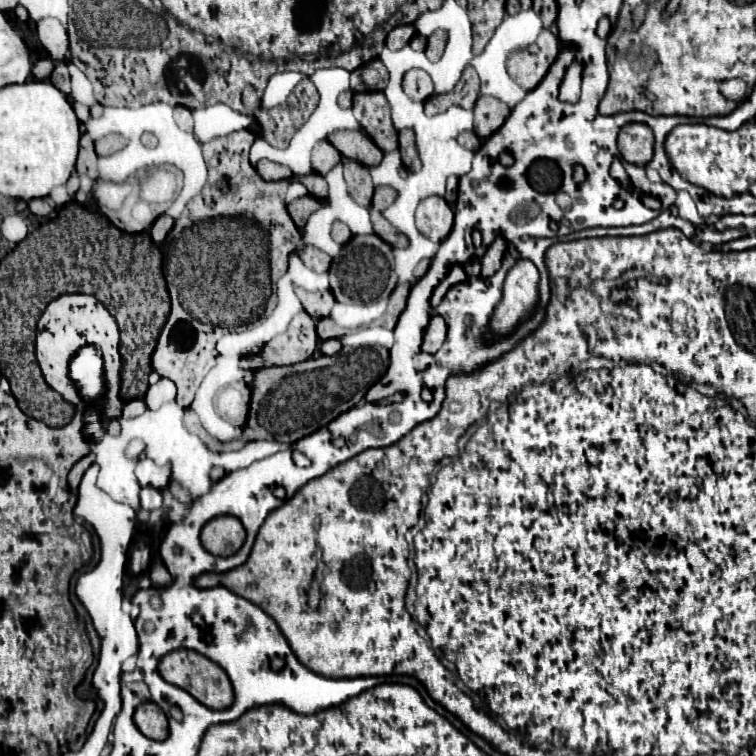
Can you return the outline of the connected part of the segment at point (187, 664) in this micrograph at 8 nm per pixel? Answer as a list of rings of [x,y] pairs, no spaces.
[[[180,648],[180,650],[172,650],[168,652],[160,664],[158,664],[158,670],[162,674],[162,678],[182,690],[186,690],[188,694],[192,694],[198,702],[202,702],[204,706],[208,708],[214,708],[214,710],[224,710],[224,708],[230,708],[232,702],[234,702],[234,690],[232,690],[232,684],[230,684],[230,678],[228,674],[216,664],[212,662],[210,658],[194,652],[194,650],[186,650],[186,648]]]

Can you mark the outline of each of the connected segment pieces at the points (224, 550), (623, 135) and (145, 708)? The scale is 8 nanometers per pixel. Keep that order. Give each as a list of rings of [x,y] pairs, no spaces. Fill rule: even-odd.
[[[216,516],[200,532],[202,546],[214,556],[232,556],[244,544],[246,532],[236,516]]]
[[[640,122],[622,126],[618,132],[618,150],[626,162],[646,166],[652,160],[654,150],[654,134],[650,126]]]
[[[142,702],[134,710],[134,724],[138,730],[152,740],[168,738],[168,718],[154,702]]]

